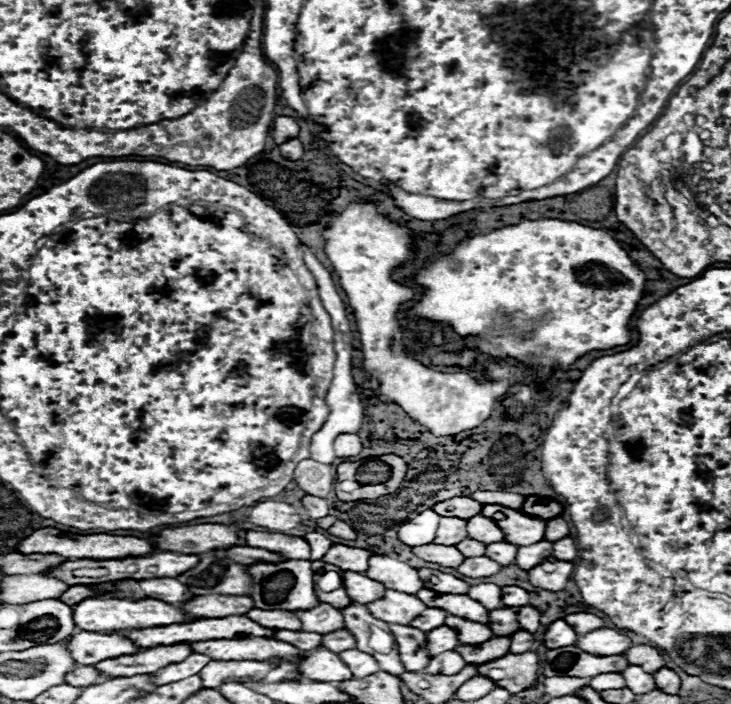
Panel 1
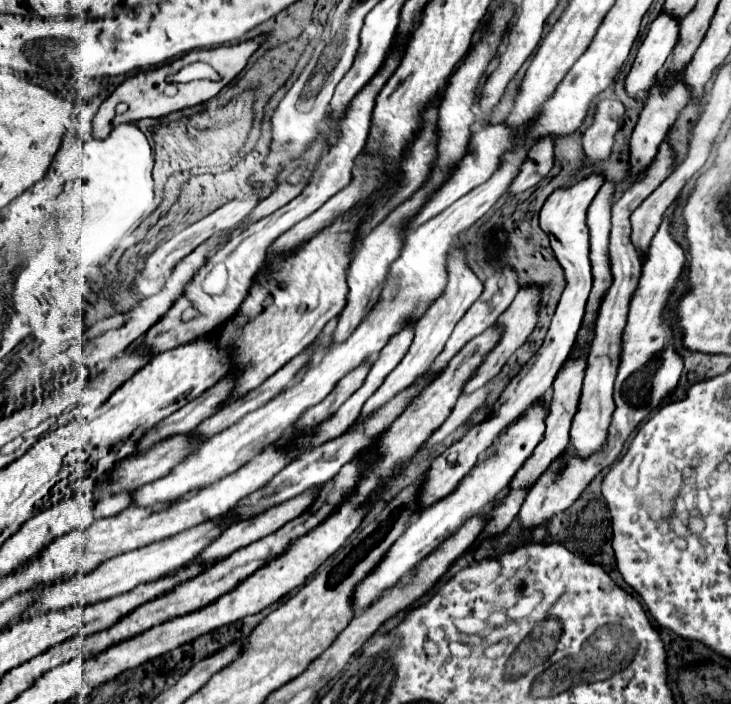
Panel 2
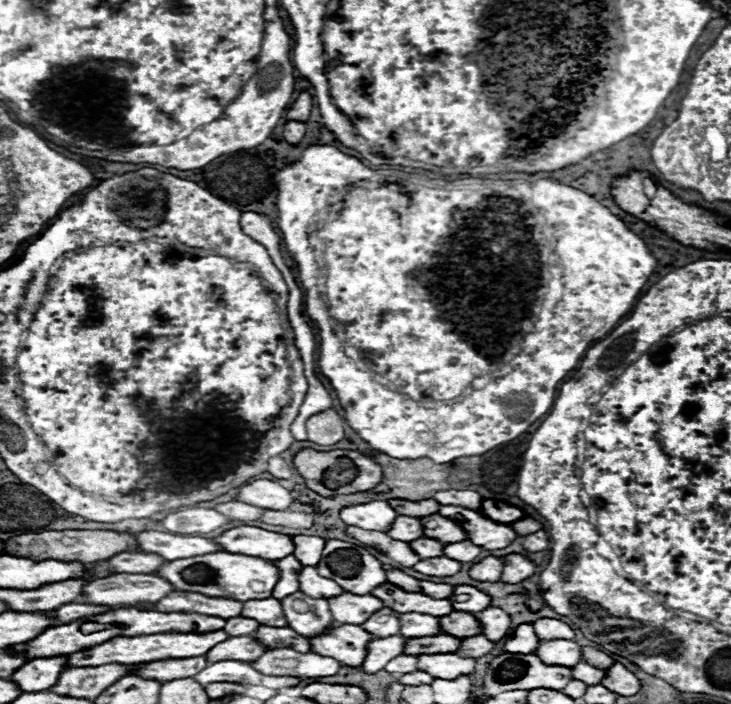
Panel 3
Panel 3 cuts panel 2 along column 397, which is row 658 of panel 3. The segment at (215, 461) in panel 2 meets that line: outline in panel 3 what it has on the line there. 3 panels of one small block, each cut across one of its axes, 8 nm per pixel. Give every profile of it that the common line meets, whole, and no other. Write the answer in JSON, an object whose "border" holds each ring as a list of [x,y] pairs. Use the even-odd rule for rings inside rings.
{"border":[[[274,648],[262,654],[252,666],[258,672],[268,672],[274,676],[296,676],[296,678],[324,678],[336,676],[342,664],[334,658],[320,656],[314,652],[300,654],[292,648]]]}

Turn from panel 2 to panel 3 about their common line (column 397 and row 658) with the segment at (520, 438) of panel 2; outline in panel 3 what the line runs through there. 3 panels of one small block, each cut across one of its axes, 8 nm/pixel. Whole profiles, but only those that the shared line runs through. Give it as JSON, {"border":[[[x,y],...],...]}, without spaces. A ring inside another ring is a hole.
{"border":[[[550,640],[542,642],[536,650],[542,662],[546,664],[564,664],[568,668],[576,666],[580,660],[580,644],[574,640]]]}

